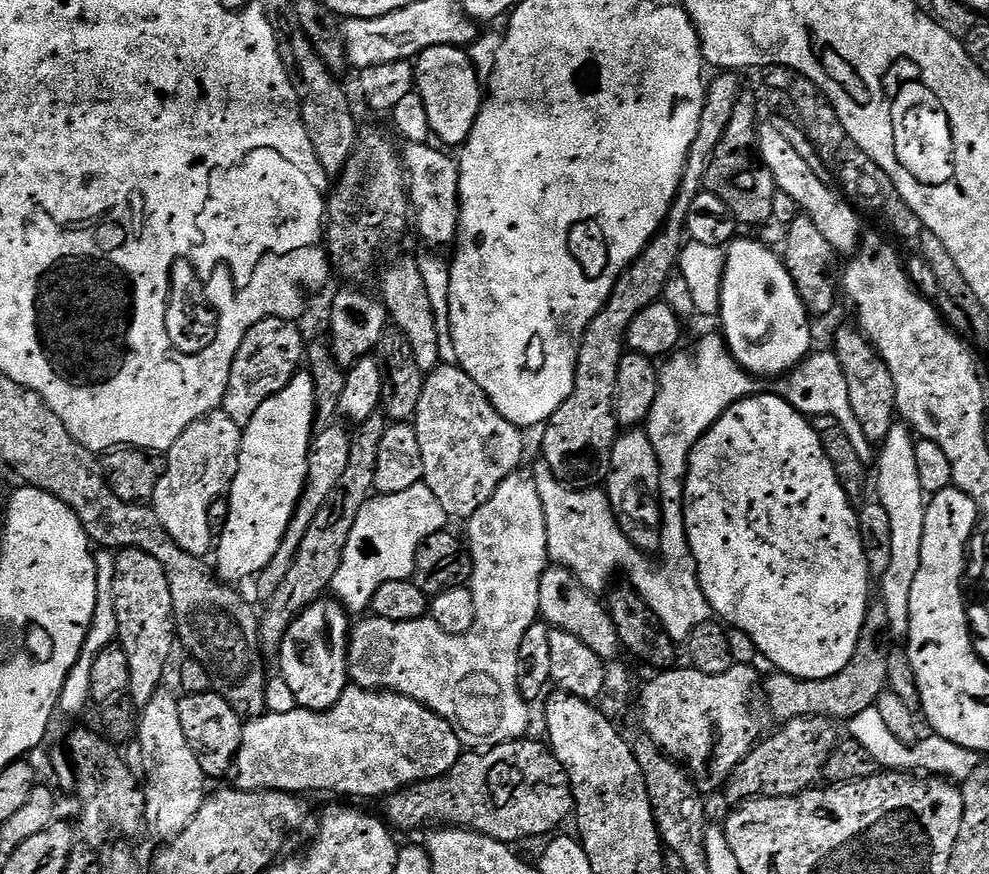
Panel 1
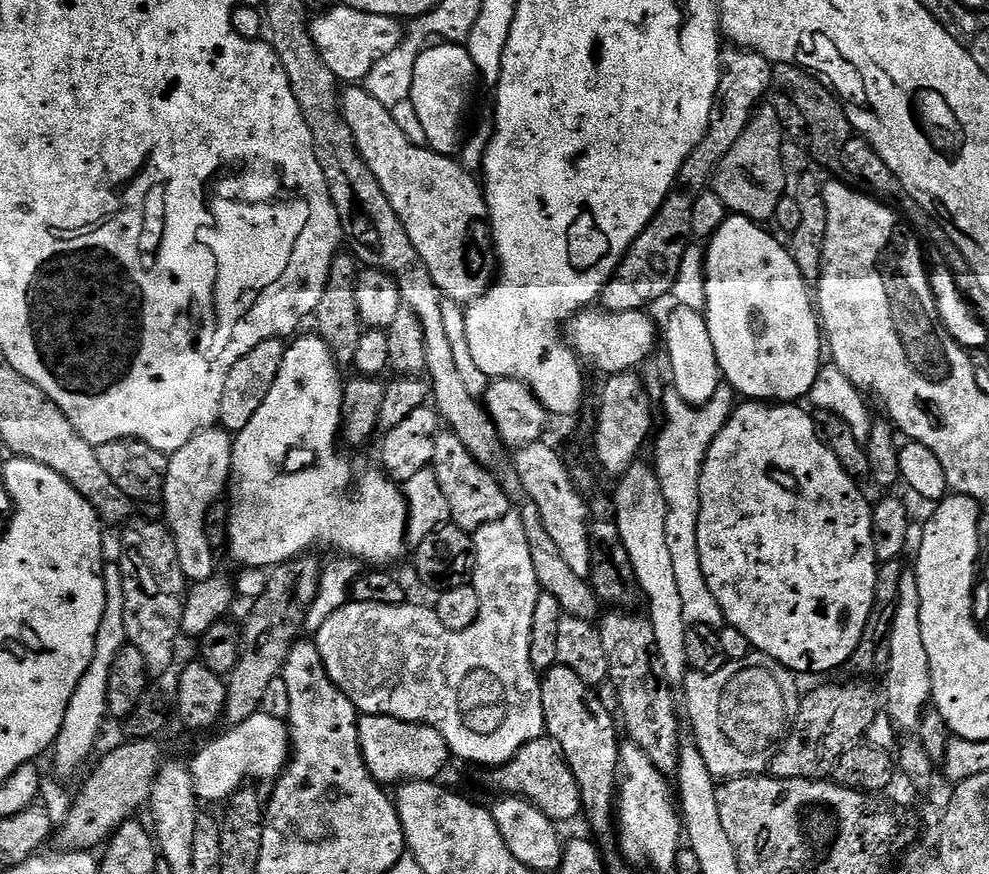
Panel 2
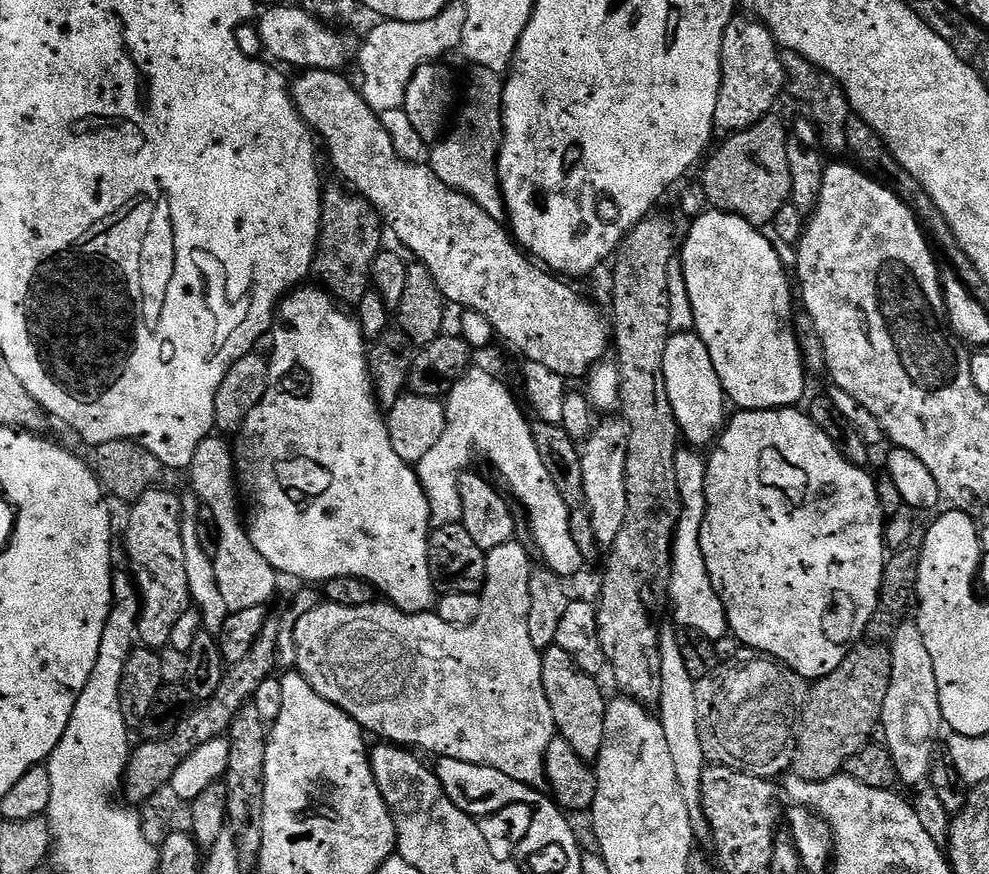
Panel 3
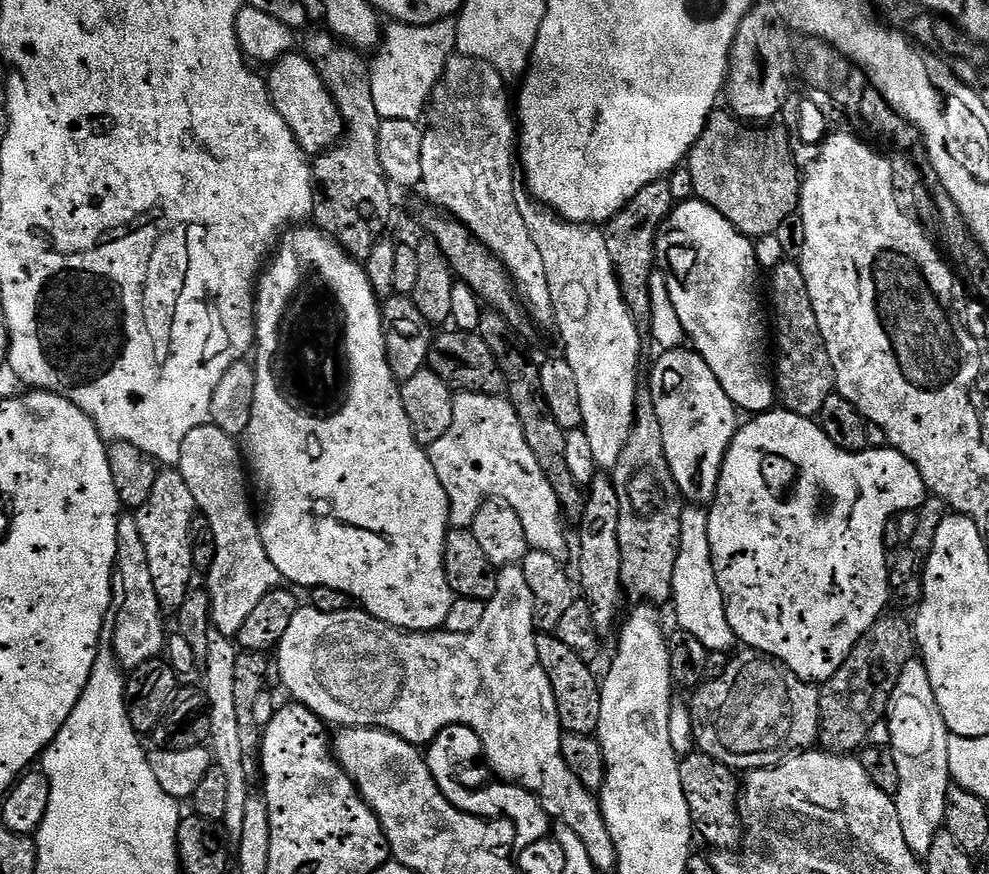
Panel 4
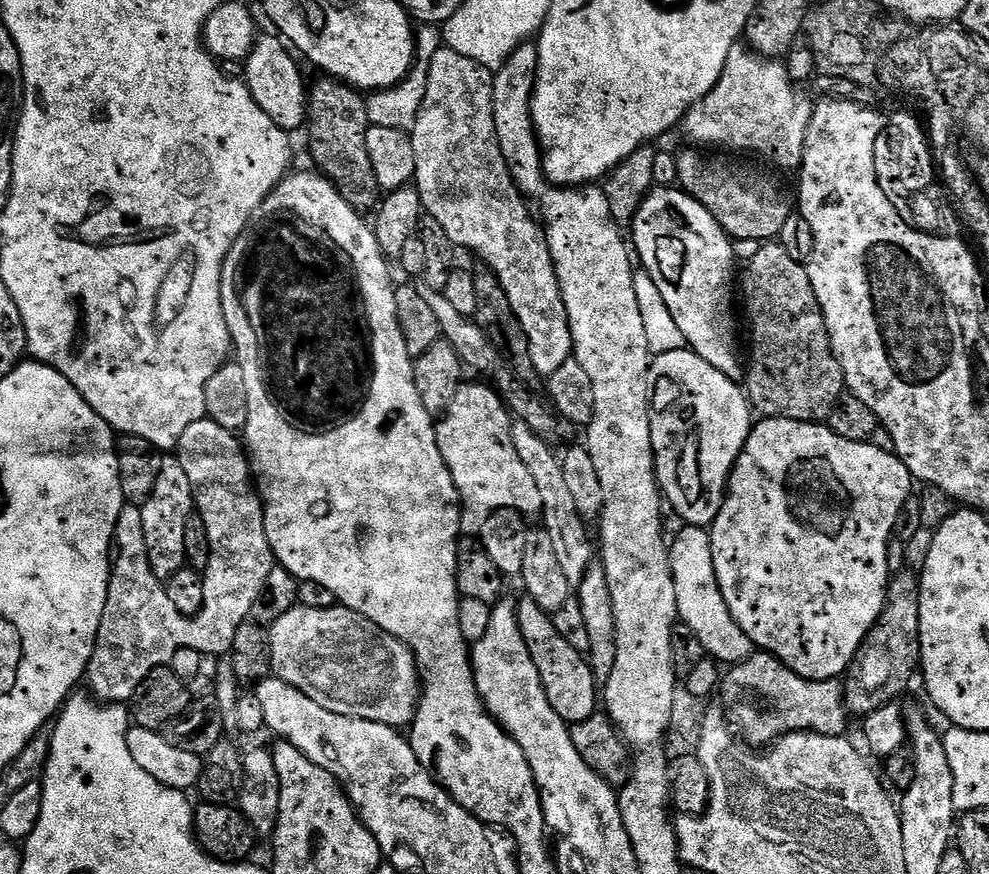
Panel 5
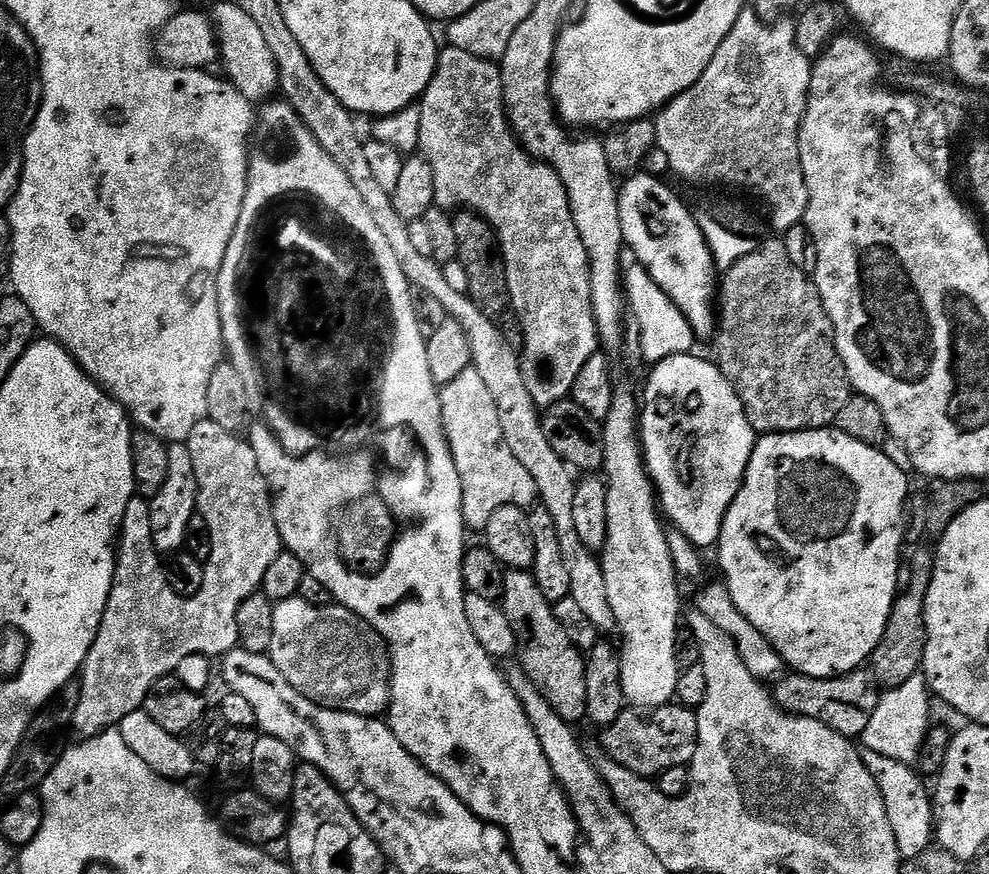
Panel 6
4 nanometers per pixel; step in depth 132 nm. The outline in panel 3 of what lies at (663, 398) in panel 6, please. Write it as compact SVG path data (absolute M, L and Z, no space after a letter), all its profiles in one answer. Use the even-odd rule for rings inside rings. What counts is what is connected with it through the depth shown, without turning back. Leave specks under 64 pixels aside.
M673 331L668 337L664 373L666 394L670 394L670 406L674 406L674 418L680 427L681 437L692 446L711 445L726 424L726 397L722 382L714 370L714 362L710 362L710 350L706 350L702 338L695 331Z

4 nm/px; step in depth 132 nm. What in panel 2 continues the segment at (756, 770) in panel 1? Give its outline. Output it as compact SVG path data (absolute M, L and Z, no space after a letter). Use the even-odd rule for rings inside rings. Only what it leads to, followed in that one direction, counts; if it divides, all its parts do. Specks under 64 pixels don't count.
M856 683L860 684L824 684L801 699L800 715L772 760L771 775L777 780L822 780L833 775L842 754L867 737L878 711L871 683Z

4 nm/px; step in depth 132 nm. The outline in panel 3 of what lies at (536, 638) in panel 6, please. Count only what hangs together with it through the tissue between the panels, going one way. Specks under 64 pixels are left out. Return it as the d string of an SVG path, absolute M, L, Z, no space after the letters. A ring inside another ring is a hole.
M557 646L543 649L542 686L554 714L559 739L574 746L574 754L592 762L600 755L606 726L608 700L600 693L595 675L588 675L571 660L570 654Z

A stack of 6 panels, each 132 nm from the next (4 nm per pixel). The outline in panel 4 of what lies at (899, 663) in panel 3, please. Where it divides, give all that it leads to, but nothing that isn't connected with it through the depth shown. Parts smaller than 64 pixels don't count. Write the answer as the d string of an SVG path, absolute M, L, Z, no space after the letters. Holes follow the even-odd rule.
M914 658L910 662L906 662L906 666L902 666L902 674L898 677L898 682L894 686L894 694L888 703L888 715L886 717L886 725L888 724L888 736L892 739L890 748L894 754L894 762L898 762L898 790L894 794L896 809L898 810L898 822L902 822L902 834L906 837L906 844L910 846L910 850L918 857L927 857L930 846L934 843L934 834L938 834L944 827L944 815L946 814L946 794L950 785L953 783L950 774L950 762L948 761L948 737L950 735L946 722L942 718L942 710L938 710L938 698L934 698L934 686L930 686L930 674L926 670L924 661Z

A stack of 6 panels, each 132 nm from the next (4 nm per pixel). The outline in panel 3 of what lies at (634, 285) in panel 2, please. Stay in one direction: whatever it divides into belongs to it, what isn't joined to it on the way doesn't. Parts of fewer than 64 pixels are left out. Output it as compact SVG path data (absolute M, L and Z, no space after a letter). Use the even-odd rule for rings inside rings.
M737 14L726 26L722 38L722 50L720 51L720 93L718 94L718 106L714 110L714 125L720 128L724 134L741 132L749 128L751 124L757 124L764 116L773 111L772 108L779 98L780 92L785 91L784 57L782 49L776 43L774 34L766 25L751 14Z

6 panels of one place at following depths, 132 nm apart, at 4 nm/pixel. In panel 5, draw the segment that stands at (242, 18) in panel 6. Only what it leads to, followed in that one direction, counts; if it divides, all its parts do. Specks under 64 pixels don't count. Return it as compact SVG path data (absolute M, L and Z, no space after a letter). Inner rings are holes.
M272 36L266 37L265 40L263 37L249 52L248 59L242 64L242 79L248 85L254 102L258 102L258 106L262 106L266 114L270 114L270 118L279 128L292 134L295 133L295 128L305 127L310 92L306 84L304 88L304 76L296 65L297 57L289 51L283 39Z

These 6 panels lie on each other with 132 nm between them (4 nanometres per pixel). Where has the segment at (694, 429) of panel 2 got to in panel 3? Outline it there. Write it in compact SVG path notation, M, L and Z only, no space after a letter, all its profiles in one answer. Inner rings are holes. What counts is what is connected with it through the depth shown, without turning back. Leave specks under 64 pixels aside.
M684 446L676 453L676 477L678 478L678 490L680 491L680 517L676 533L672 539L672 582L670 585L670 612L676 615L675 623L681 629L689 628L702 633L706 638L716 641L729 635L728 615L724 609L722 598L716 592L714 582L706 570L706 558L702 558L702 542L700 531L706 514L706 470L708 465L705 457L699 456L697 449L692 446Z

